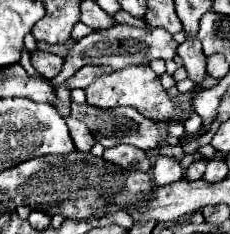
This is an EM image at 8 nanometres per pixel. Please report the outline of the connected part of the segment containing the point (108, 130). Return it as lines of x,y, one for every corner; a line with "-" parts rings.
71,102
71,116
75,116
77,120
83,120
91,128
91,134
95,136
95,140
101,142
105,148
129,144
143,152
153,152
153,150
161,148
161,144
165,142
159,132
159,126
155,122
151,122
149,118
145,118
143,114
139,114
139,110
135,110
131,106
101,110
101,108
91,108
89,104
73,104

